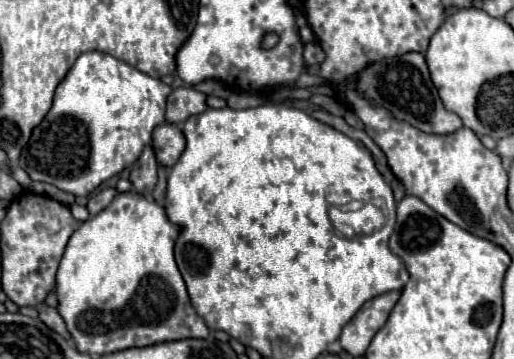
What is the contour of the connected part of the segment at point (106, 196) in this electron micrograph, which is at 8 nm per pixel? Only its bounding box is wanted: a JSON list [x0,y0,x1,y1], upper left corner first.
[87,188,117,216]

